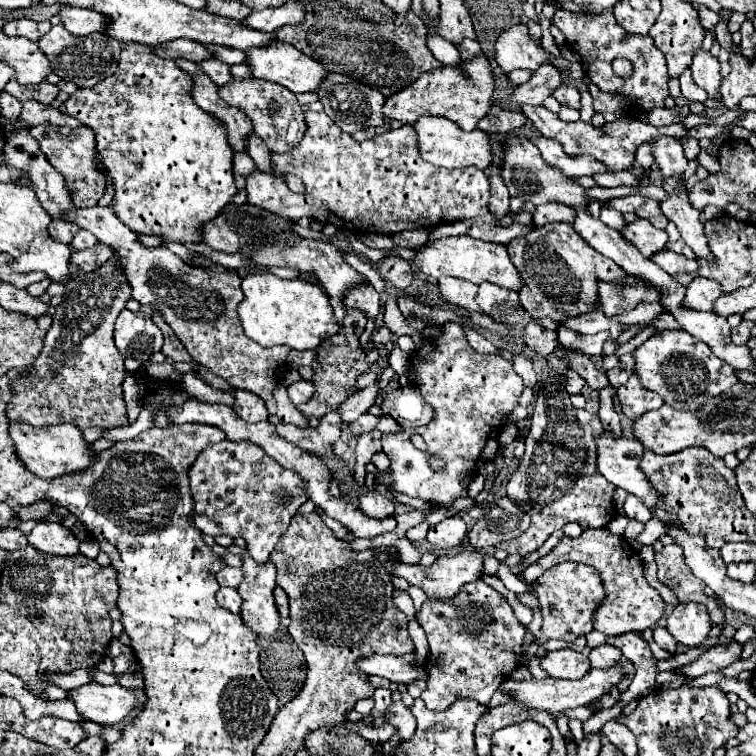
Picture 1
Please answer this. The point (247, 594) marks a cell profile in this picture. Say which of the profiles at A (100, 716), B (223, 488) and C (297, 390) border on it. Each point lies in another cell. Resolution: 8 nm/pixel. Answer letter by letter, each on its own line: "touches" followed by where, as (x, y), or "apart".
A: apart
B: touches (255, 560)
C: apart

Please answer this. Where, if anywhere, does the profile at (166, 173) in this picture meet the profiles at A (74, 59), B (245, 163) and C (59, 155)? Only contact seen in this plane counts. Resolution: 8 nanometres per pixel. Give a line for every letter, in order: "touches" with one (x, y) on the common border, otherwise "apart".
A: touches (108, 75)
B: touches (233, 172)
C: touches (96, 148)

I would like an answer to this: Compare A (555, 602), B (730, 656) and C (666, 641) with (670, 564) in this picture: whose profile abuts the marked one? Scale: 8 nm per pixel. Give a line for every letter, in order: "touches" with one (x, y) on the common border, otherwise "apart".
A: apart
B: touches (726, 643)
C: apart

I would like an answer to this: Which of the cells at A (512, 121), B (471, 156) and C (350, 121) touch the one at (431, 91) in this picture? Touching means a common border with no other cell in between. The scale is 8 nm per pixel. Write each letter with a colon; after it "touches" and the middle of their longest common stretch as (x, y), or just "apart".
A: touches (484, 115)
B: touches (447, 119)
C: touches (381, 109)

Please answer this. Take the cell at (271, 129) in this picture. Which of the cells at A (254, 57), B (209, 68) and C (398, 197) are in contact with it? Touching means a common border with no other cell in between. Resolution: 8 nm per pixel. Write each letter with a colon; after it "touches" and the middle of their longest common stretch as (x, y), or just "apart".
A: touches (276, 82)
B: touches (225, 83)
C: touches (296, 143)

